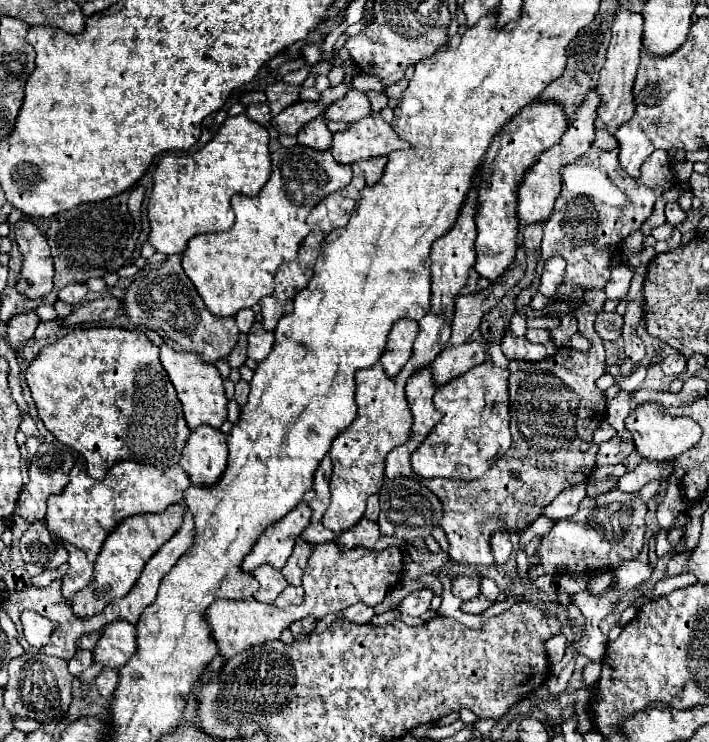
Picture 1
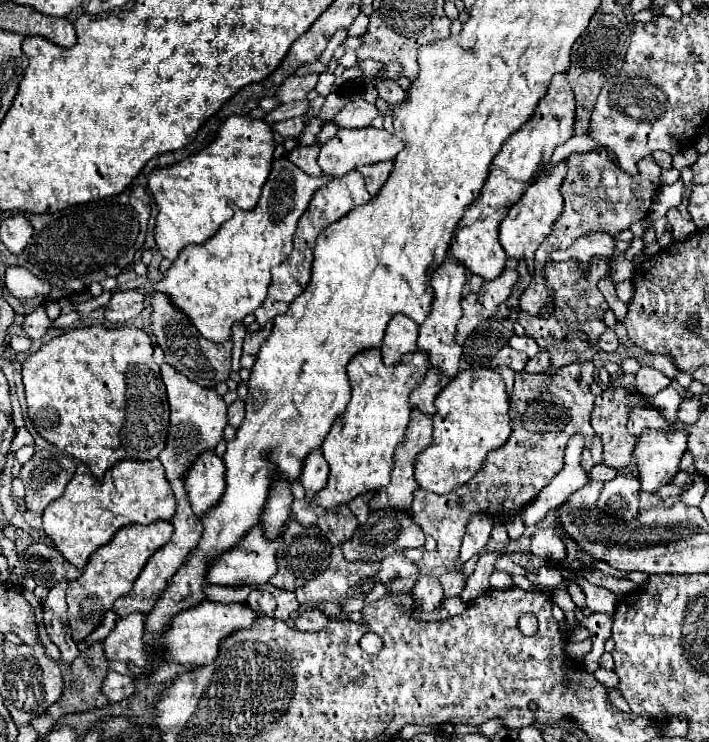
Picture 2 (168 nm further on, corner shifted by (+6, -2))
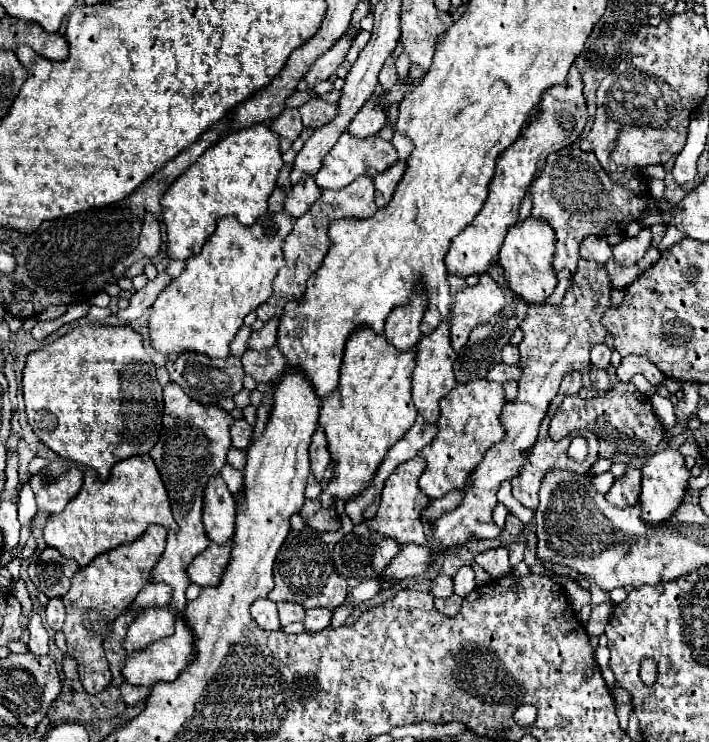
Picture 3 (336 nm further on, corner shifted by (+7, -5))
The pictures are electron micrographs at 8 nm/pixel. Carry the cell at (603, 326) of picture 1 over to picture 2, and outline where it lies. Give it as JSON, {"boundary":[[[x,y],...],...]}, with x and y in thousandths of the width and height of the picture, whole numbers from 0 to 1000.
{"boundary":[[[856,442],[856,445],[845,453],[842,464],[845,464],[848,472],[853,472],[853,474],[865,474],[865,472],[873,466],[873,458],[870,458],[870,453],[867,453],[867,445],[865,445],[865,442]]]}

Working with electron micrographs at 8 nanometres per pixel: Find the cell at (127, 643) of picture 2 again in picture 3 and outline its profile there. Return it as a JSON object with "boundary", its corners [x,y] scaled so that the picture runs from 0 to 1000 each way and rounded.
{"boundary":[[[214,818],[197,826],[197,832],[181,845],[178,861],[175,861],[175,875],[178,880],[186,880],[192,875],[203,875],[206,869],[237,858],[245,853],[245,840],[248,829],[237,818]]]}

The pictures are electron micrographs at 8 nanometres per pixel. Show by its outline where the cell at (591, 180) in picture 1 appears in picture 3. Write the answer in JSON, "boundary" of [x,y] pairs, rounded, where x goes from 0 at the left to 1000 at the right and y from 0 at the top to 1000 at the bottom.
{"boundary":[[[804,195],[790,201],[790,206],[773,209],[770,225],[764,228],[762,239],[748,249],[748,263],[748,290],[759,290],[784,314],[779,363],[784,368],[787,384],[779,395],[779,411],[790,411],[790,403],[807,387],[807,371],[812,368],[812,357],[818,349],[815,333],[821,322],[829,317],[880,317],[886,301],[900,298],[906,292],[917,265],[917,252],[911,241],[900,239],[891,239],[883,249],[869,249],[852,233],[852,228],[846,228],[846,220],[841,217],[838,206]]]}

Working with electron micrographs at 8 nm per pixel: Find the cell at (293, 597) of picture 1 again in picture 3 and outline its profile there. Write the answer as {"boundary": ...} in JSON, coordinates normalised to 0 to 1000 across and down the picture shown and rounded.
{"boundary":[[[392,813],[392,826],[395,826],[395,840],[398,845],[415,840],[415,837],[429,837],[429,818],[420,813]]]}

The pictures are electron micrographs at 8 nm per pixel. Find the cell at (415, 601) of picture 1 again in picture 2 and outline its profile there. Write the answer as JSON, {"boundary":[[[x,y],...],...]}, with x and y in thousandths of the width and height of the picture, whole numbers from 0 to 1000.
{"boundary":[[[594,776],[583,790],[583,819],[597,825],[611,825],[622,817],[625,809],[625,792],[616,779],[611,776]]]}

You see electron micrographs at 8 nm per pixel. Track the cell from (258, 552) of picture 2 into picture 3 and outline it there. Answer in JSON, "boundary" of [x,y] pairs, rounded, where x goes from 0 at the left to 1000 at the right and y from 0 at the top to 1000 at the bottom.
{"boundary":[[[322,729],[319,735],[296,732],[293,740],[288,740],[282,748],[276,748],[271,753],[271,759],[262,764],[265,780],[282,791],[307,788],[322,756],[324,756],[324,740],[327,740],[327,729]]]}

